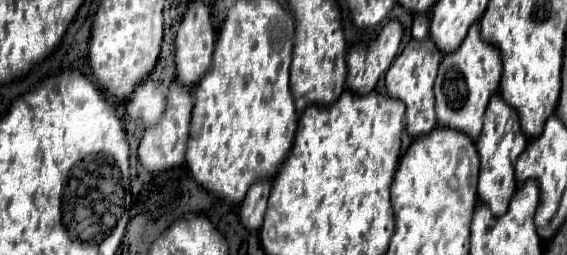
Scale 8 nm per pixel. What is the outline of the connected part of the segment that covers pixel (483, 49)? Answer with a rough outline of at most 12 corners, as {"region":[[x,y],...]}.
{"region":[[478,24],[444,54],[434,82],[438,126],[476,142],[502,58]]}

